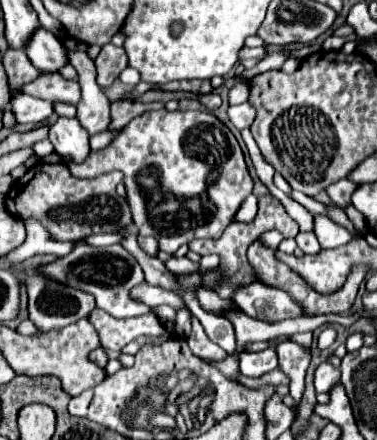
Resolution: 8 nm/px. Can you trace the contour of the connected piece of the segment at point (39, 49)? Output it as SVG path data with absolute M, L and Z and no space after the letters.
M39 28L31 36L25 54L29 56L33 66L39 68L41 72L59 72L63 66L69 64L65 44L45 28Z

